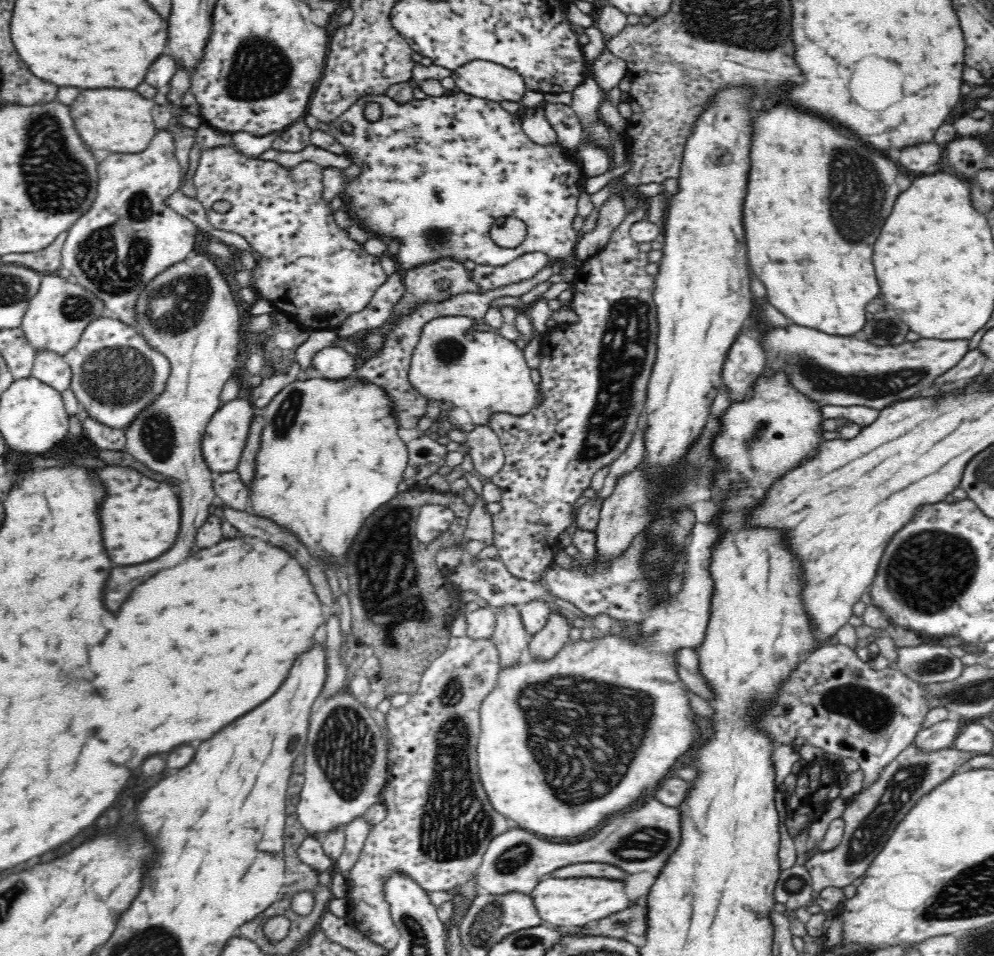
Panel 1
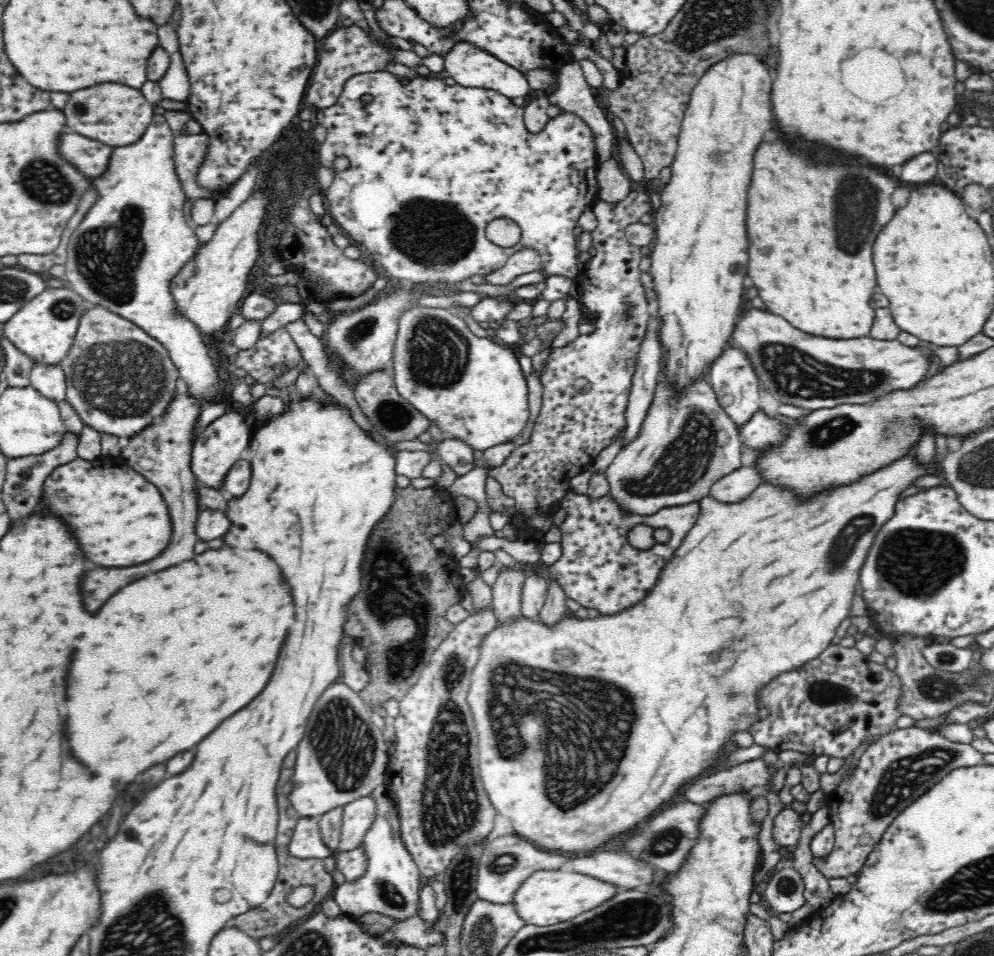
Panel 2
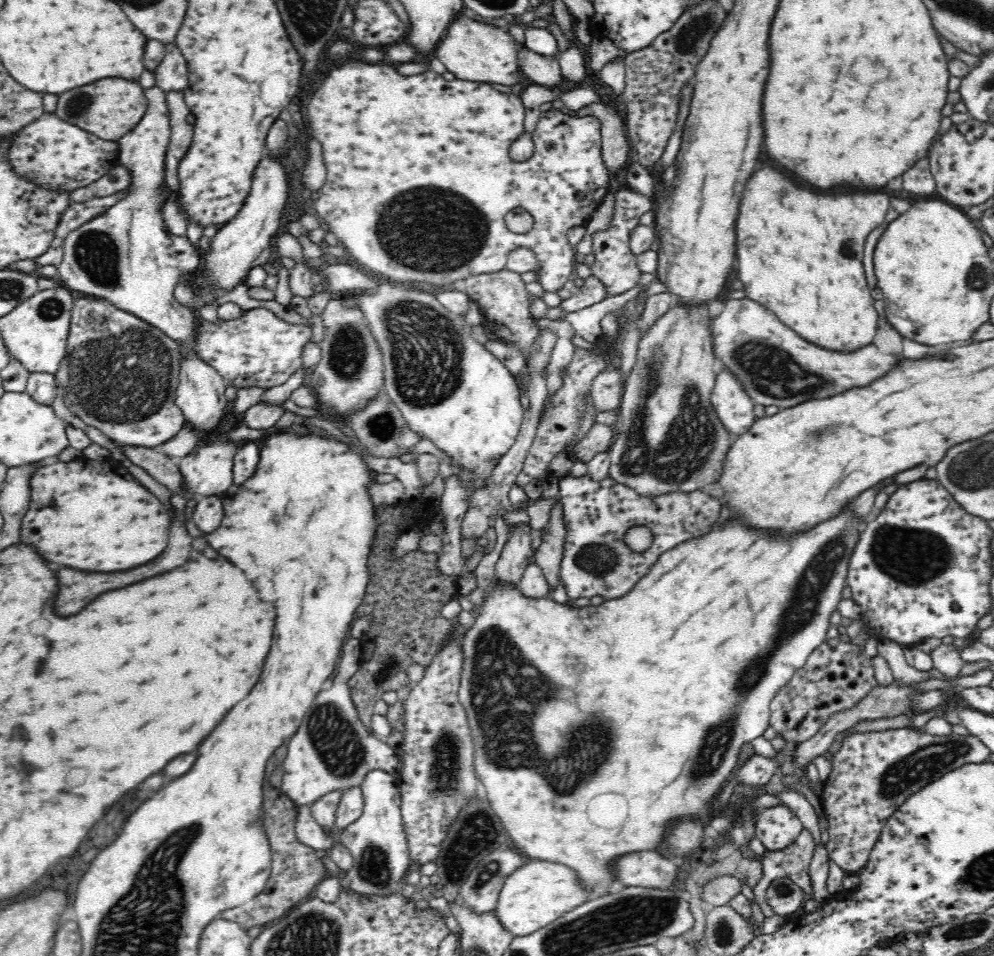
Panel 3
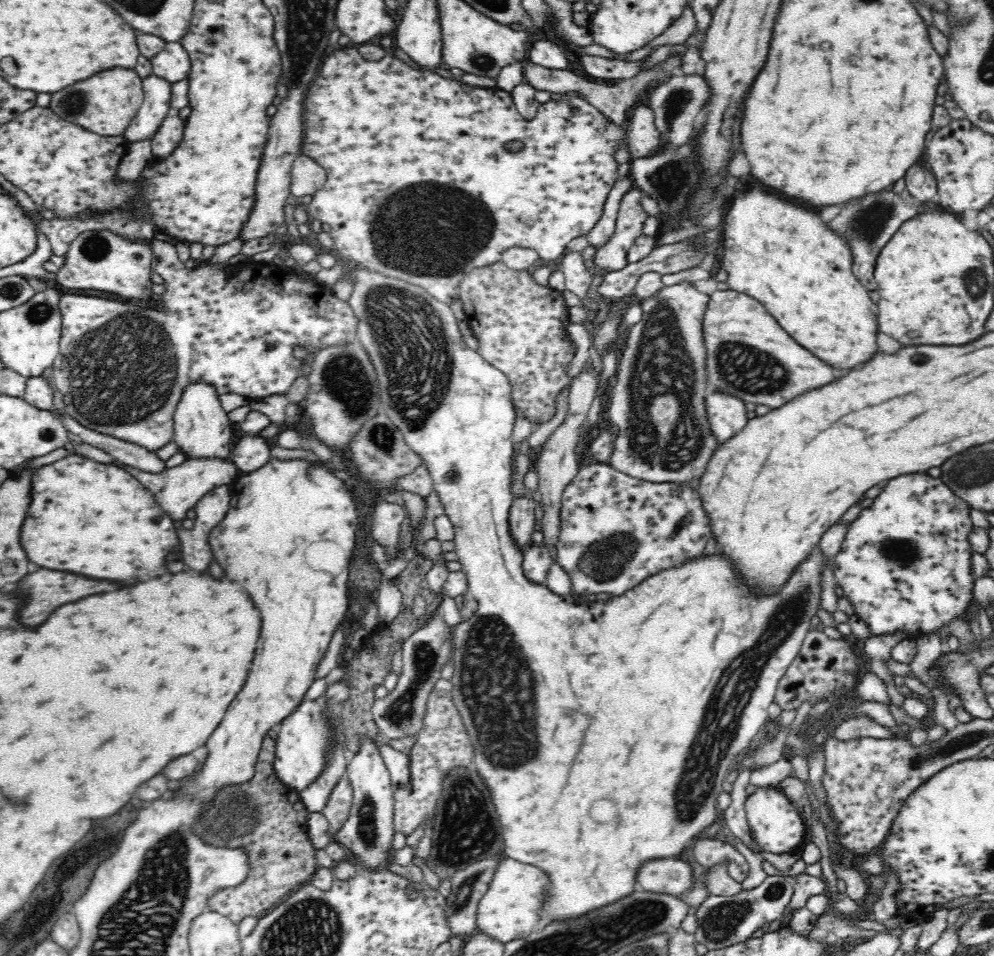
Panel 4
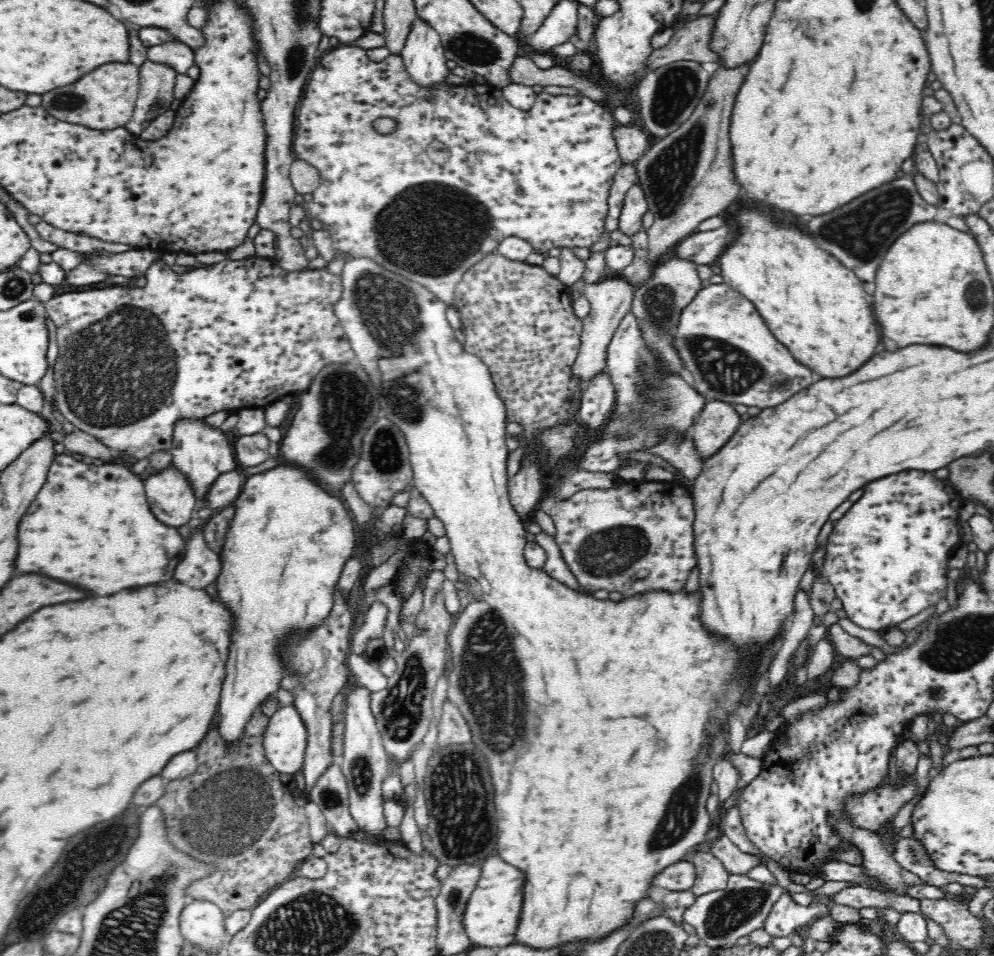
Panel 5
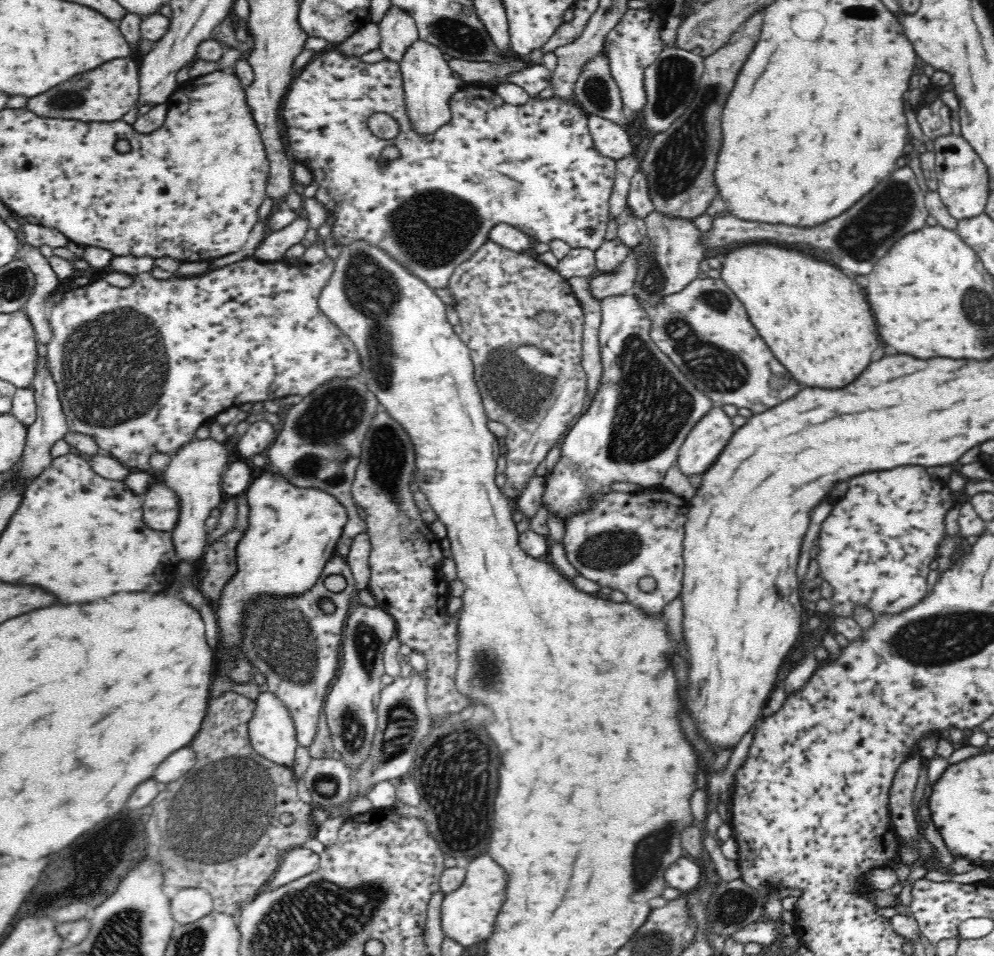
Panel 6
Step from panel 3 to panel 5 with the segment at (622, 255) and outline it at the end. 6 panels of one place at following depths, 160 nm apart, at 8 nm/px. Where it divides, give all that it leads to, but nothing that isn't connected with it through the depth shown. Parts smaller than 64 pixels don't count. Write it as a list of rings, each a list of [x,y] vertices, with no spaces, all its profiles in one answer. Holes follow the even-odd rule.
[[[639,184],[631,186],[618,218],[618,230],[626,236],[635,235],[642,230],[642,219],[648,211],[643,188]]]

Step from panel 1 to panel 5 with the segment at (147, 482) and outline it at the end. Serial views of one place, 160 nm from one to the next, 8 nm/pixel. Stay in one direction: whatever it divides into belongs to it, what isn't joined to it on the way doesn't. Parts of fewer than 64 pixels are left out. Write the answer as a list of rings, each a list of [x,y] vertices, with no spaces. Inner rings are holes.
[[[64,453],[54,457],[46,482],[30,503],[26,514],[22,515],[18,525],[18,540],[18,570],[52,576],[100,596],[116,594],[130,586],[170,580],[176,564],[183,560],[185,554],[185,541],[176,527],[158,522],[150,512],[145,484],[138,474],[117,463],[104,462],[98,466]]]

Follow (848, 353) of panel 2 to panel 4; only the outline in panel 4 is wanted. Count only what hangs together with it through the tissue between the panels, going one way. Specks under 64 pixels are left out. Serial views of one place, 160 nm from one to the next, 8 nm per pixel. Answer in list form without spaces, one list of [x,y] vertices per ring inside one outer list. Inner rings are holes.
[[[732,289],[716,291],[709,297],[703,318],[703,337],[706,340],[708,382],[714,386],[714,390],[731,394],[744,402],[780,408],[794,396],[838,380],[838,376],[834,374],[836,370],[832,366],[826,366],[826,362],[822,362],[820,358],[814,358],[814,354],[810,354],[806,348],[798,346],[798,342],[794,342],[794,338],[790,338],[790,334],[782,330],[782,326],[778,326],[778,322],[768,314],[760,301]]]

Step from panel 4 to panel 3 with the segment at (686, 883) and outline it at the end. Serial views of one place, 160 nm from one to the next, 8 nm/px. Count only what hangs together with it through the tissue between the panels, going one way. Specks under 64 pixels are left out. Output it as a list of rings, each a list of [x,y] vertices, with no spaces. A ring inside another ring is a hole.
[[[646,850],[616,858],[614,874],[624,887],[668,889],[678,874],[678,862],[666,859],[652,850]]]

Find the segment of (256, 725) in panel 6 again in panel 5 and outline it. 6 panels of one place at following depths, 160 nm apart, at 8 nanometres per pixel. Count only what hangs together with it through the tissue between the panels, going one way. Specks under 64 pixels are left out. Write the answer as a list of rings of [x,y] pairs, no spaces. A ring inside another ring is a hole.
[[[294,705],[279,708],[269,718],[263,734],[266,758],[282,774],[300,774],[304,766],[308,737],[308,729],[298,709]]]

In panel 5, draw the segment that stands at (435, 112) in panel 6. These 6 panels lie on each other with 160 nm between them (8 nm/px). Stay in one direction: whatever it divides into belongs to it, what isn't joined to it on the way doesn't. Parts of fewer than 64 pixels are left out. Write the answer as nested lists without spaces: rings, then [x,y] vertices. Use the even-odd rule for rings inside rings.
[[[420,17],[410,24],[403,49],[399,52],[406,71],[416,85],[434,87],[445,82],[451,70],[446,66],[440,35]]]

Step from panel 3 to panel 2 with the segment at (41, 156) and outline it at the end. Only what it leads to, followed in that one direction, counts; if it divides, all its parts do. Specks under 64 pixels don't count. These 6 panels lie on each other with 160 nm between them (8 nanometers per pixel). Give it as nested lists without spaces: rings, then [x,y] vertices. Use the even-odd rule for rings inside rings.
[[[64,134],[59,143],[61,155],[89,179],[106,172],[113,148],[80,134]]]

